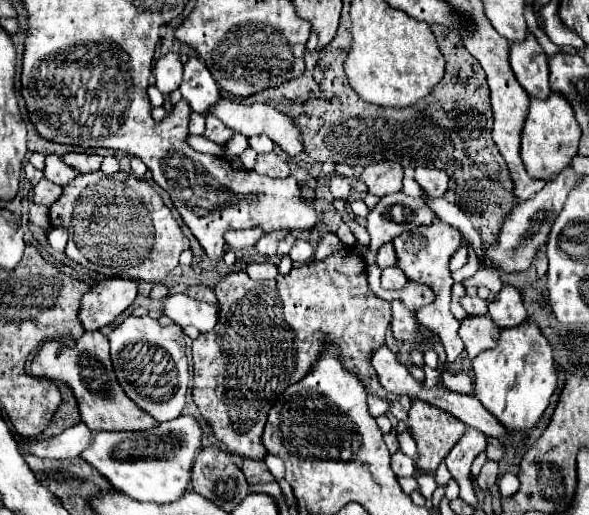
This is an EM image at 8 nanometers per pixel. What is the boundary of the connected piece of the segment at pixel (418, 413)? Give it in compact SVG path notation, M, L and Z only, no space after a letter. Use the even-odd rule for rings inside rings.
M414 399L408 411L408 427L414 433L420 453L416 467L434 473L468 425L436 405Z

